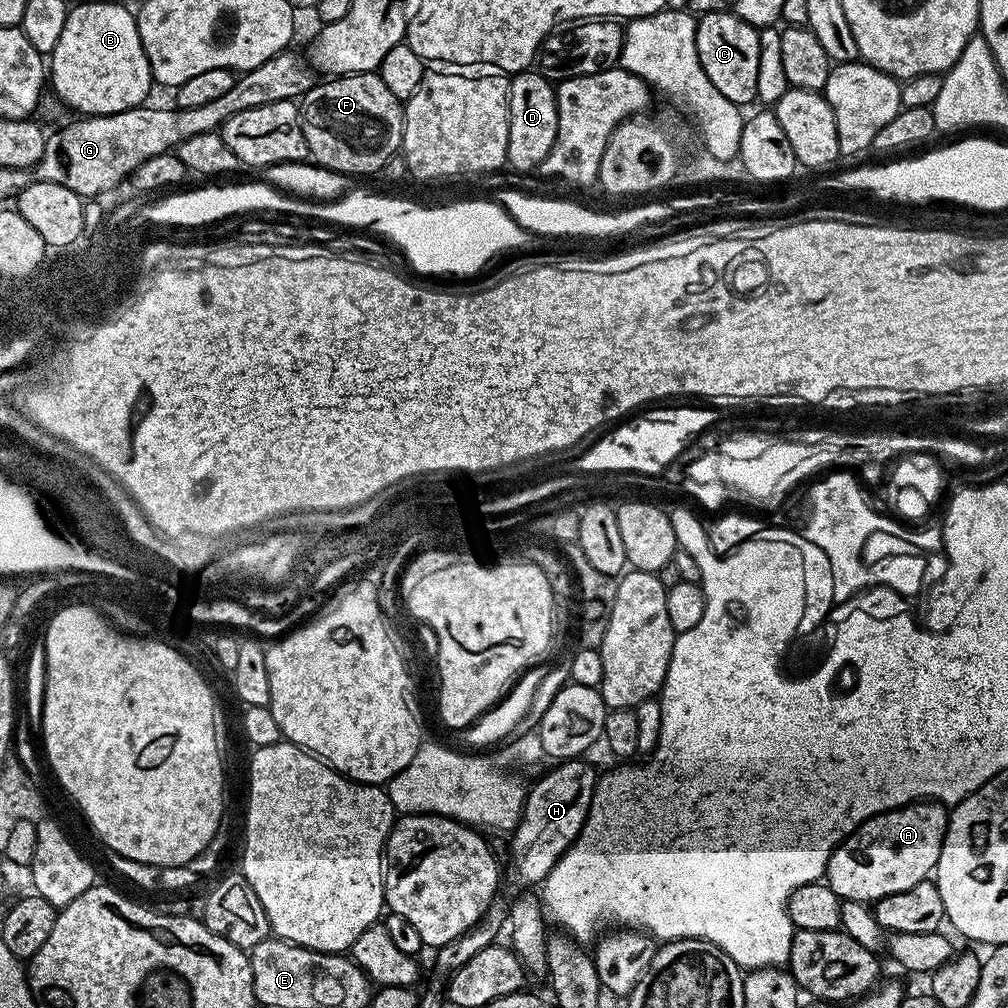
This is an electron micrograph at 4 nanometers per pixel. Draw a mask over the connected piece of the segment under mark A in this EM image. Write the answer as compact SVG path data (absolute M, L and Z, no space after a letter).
M939 802L907 804L905 808L895 808L892 812L871 816L862 826L845 836L844 841L830 854L830 862L824 871L826 883L841 900L853 900L869 906L890 894L902 894L902 890L918 886L918 882L929 879L936 871L949 819L949 809Z

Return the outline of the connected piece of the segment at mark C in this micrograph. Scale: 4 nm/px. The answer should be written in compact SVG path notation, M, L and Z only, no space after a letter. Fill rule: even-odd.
M732 10L706 12L699 17L696 25L696 45L706 78L718 86L724 97L741 106L756 100L760 49L760 32L757 28L742 22L742 18L738 18Z

